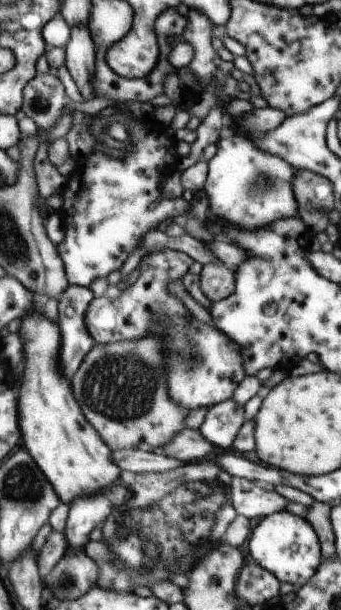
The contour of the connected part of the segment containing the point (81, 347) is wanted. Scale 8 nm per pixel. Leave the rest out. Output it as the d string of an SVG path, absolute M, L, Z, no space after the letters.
M69 286L66 293L58 300L60 311L60 329L62 329L62 373L70 379L80 363L84 361L86 353L96 344L90 336L84 317L87 308L94 300L94 294L89 287Z

